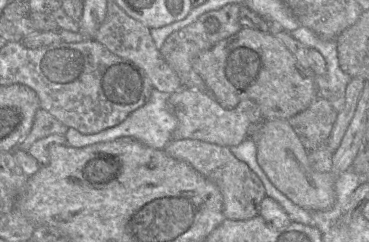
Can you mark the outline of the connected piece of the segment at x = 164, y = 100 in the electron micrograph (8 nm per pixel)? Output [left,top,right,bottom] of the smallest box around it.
[64,89,178,150]

